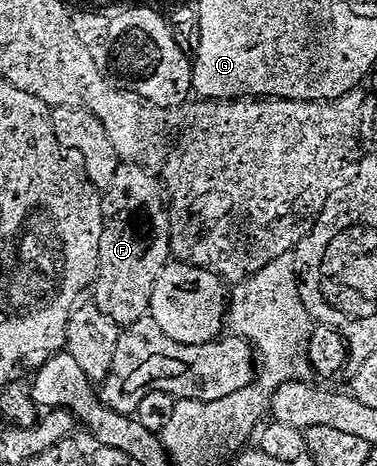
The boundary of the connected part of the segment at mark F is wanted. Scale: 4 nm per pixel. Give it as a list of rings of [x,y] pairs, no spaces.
[[[132,163],[118,164],[111,183],[104,186],[101,193],[103,227],[99,231],[99,263],[91,286],[91,294],[93,293],[91,301],[103,316],[111,318],[120,327],[128,327],[131,323],[135,323],[135,319],[148,314],[151,291],[155,287],[157,276],[161,274],[161,269],[171,261],[166,222],[161,220],[153,221],[150,225],[141,225],[141,217],[137,214],[144,205],[149,205],[153,201],[153,181],[145,173],[148,172],[142,166]]]

